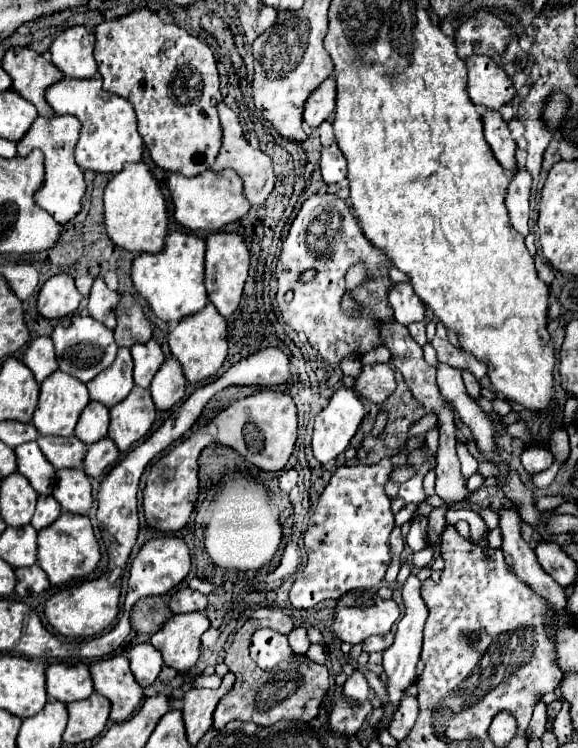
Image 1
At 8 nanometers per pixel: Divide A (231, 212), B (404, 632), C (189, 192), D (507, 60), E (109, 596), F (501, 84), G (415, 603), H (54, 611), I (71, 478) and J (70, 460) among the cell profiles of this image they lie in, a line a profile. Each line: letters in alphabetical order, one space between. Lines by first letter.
A C
B G
D
E H
F
I
J

